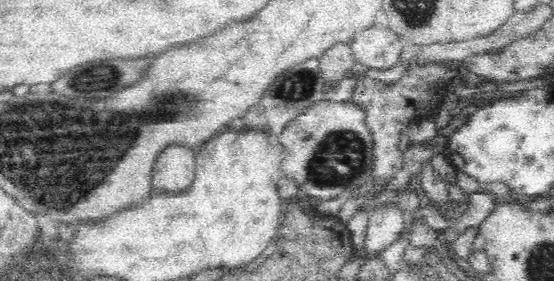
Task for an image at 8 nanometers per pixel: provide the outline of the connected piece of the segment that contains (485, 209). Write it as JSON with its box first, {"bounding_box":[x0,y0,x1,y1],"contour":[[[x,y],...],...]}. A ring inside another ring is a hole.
{"bounding_box":[437,190,500,246],"contour":[[[474,190],[469,195],[468,204],[462,210],[456,211],[457,220],[455,224],[444,231],[437,231],[438,239],[445,246],[452,245],[466,228],[471,226],[478,227],[479,223],[489,215],[489,211],[493,211],[493,205],[498,200],[500,199],[491,194]]]}

